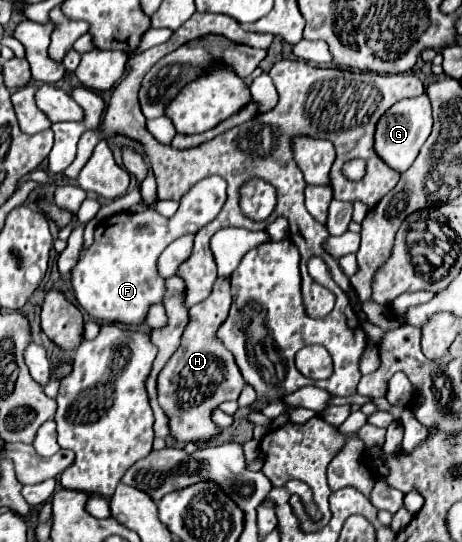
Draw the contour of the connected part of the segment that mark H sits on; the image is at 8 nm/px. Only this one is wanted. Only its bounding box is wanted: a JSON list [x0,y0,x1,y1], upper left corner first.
[158,278,246,442]

